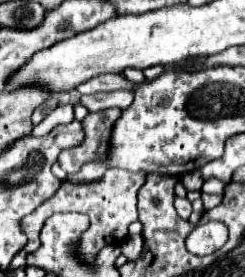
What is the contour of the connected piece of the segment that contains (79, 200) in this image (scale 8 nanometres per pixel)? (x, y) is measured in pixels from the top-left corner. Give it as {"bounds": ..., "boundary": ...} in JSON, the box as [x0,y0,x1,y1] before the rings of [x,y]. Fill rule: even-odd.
{"bounds":[20,169,146,261],"boundary":[[[108,169],[102,177],[102,181],[90,181],[90,185],[74,185],[70,181],[62,181],[58,187],[58,193],[50,197],[50,201],[44,201],[34,213],[26,215],[20,221],[22,231],[28,237],[28,243],[24,247],[26,253],[32,253],[40,247],[40,229],[44,221],[58,211],[78,211],[86,213],[90,217],[90,227],[84,235],[84,241],[78,245],[80,253],[90,261],[104,245],[118,245],[128,235],[128,225],[138,219],[136,213],[136,199],[140,187],[146,183],[146,173],[126,173],[124,169]]]}

